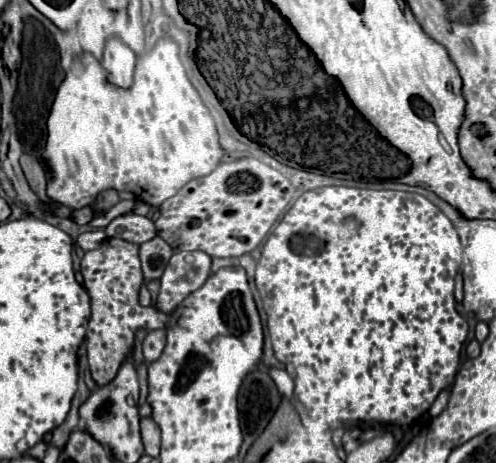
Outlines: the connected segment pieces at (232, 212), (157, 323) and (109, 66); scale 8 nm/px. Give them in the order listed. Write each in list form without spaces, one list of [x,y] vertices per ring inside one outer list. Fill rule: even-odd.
[[[257,158],[221,162],[209,176],[187,182],[159,208],[157,236],[175,250],[201,250],[211,258],[231,258],[255,250],[295,194],[293,184]]]
[[[107,238],[97,250],[85,252],[81,260],[81,274],[85,280],[87,294],[91,298],[91,320],[85,336],[89,370],[93,380],[99,386],[103,386],[115,378],[123,360],[133,350],[136,332],[139,329],[151,331],[165,328],[168,315],[155,308],[143,308],[139,304],[139,288],[143,284],[143,272],[137,244],[119,238]]]
[[[109,38],[105,44],[105,52],[103,52],[103,68],[109,74],[109,80],[115,86],[121,88],[129,88],[131,80],[133,80],[133,72],[135,72],[135,52],[123,44],[119,38]]]

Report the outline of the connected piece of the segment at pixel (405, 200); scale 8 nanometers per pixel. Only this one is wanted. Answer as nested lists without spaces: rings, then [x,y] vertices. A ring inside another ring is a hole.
[[[325,186],[325,188],[315,188],[315,190],[309,190],[309,192],[303,192],[297,202],[287,210],[287,214],[283,216],[283,220],[275,226],[275,230],[271,232],[271,236],[267,238],[265,246],[263,246],[263,254],[261,254],[261,260],[257,264],[257,274],[255,274],[255,284],[257,284],[257,290],[263,298],[263,306],[267,310],[267,328],[269,328],[269,334],[271,334],[271,342],[273,342],[273,350],[275,350],[275,356],[279,358],[279,362],[285,364],[285,370],[291,374],[291,378],[295,380],[295,398],[299,402],[303,402],[309,410],[311,410],[311,416],[315,420],[321,420],[330,425],[328,429],[335,429],[343,427],[351,423],[358,422],[389,422],[389,424],[401,424],[403,428],[407,428],[413,420],[417,420],[423,412],[429,410],[429,406],[433,404],[433,400],[437,398],[437,394],[443,390],[443,388],[449,388],[453,378],[455,378],[455,372],[459,368],[459,354],[461,354],[461,346],[467,338],[467,322],[465,318],[461,318],[455,310],[455,298],[453,298],[453,280],[455,280],[455,274],[461,266],[461,242],[459,242],[459,236],[451,224],[451,220],[435,206],[431,204],[425,196],[421,194],[413,194],[413,192],[399,192],[399,190],[365,190],[365,188],[349,188],[349,186]]]

